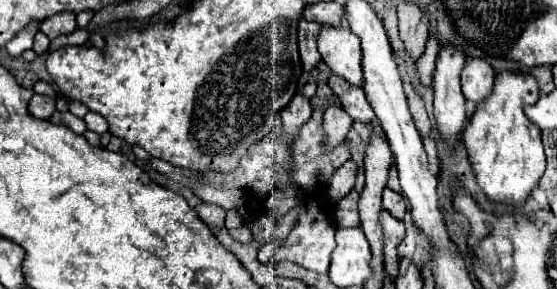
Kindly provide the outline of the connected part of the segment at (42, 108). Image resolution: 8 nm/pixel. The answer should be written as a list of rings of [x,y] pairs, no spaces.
[[[33,95],[29,105],[29,115],[37,117],[37,119],[49,119],[51,113],[55,111],[55,99],[47,97],[47,95]]]

